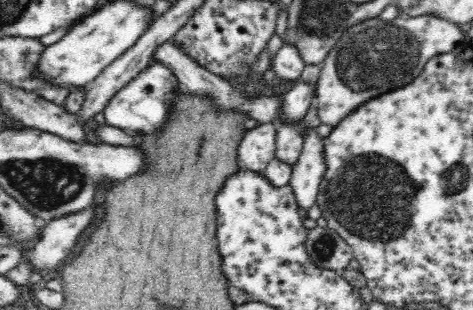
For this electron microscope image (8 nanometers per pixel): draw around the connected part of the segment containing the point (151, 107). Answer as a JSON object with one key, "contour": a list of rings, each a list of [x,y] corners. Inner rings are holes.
{"contour":[[[156,65],[146,69],[137,79],[131,80],[125,88],[121,88],[105,106],[103,114],[108,126],[127,130],[132,134],[157,132],[167,122],[167,113],[170,111],[170,102],[179,92],[178,80],[169,69],[163,65]]]}

